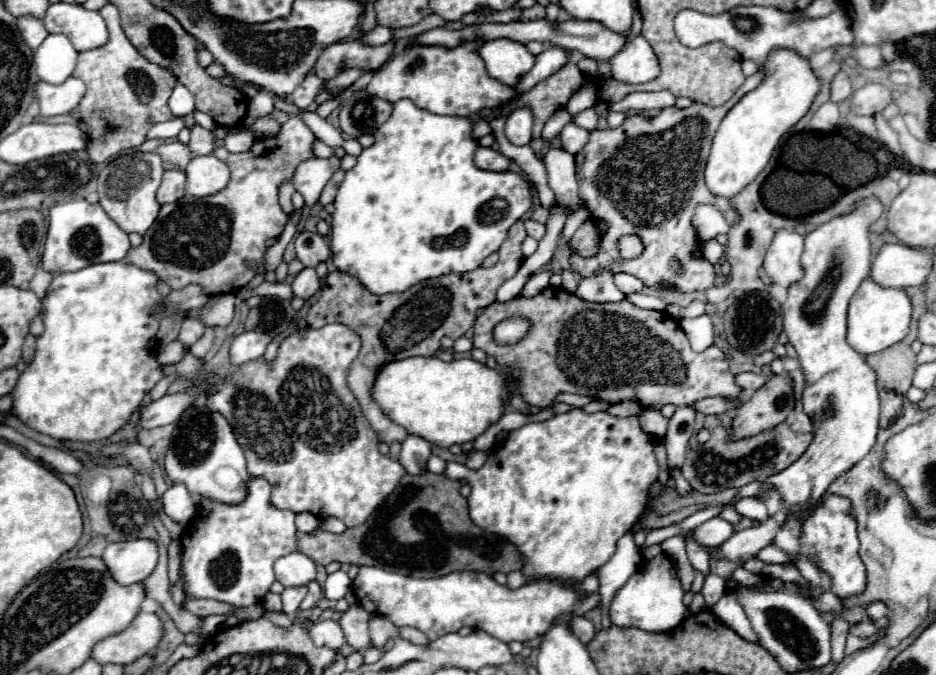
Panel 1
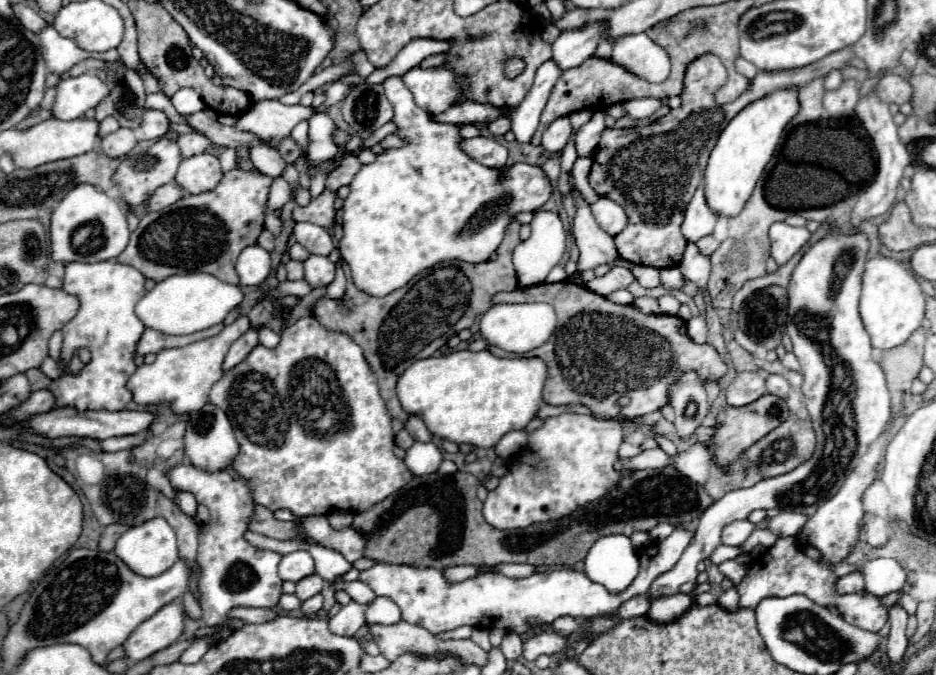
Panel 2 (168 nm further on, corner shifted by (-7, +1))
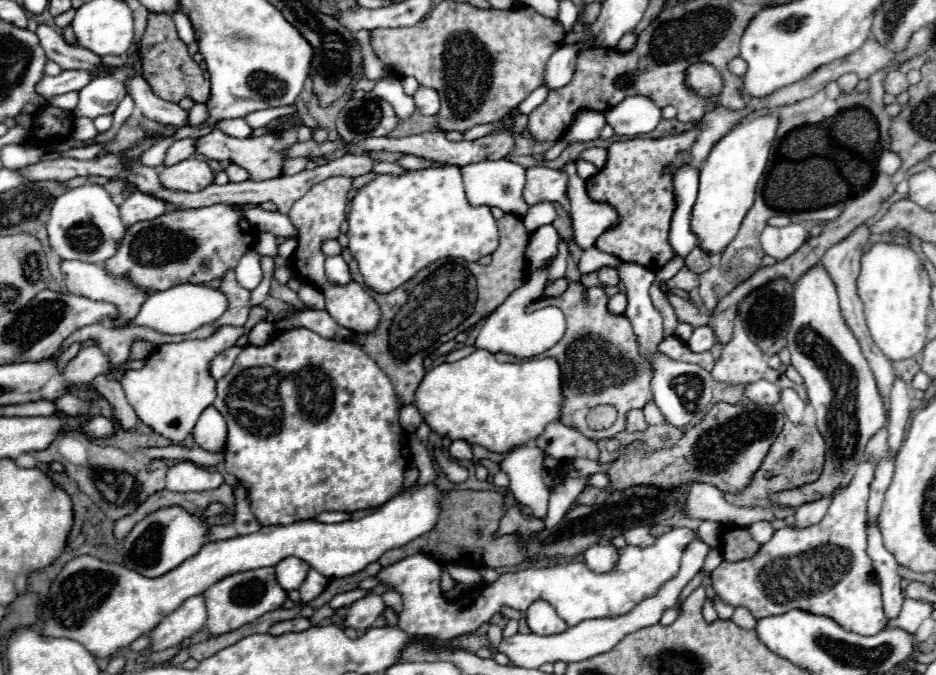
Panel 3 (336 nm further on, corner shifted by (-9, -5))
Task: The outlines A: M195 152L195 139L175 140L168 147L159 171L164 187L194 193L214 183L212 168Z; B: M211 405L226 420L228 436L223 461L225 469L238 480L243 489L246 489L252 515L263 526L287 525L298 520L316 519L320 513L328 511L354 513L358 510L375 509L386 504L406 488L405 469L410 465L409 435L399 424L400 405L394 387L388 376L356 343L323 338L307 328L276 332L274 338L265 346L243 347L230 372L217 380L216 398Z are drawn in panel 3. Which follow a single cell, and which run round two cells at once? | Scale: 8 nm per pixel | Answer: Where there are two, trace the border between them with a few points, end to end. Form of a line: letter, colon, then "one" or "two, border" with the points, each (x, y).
A: two, border (195, 154), (173, 165), (162, 166)
B: one

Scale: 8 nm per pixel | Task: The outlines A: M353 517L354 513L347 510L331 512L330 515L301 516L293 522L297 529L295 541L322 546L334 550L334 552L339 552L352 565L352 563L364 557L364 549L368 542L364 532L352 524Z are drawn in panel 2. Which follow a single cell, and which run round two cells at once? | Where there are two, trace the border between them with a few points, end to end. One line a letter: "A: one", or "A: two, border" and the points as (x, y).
A: two, border (327, 515), (328, 521), (336, 528), (351, 524)

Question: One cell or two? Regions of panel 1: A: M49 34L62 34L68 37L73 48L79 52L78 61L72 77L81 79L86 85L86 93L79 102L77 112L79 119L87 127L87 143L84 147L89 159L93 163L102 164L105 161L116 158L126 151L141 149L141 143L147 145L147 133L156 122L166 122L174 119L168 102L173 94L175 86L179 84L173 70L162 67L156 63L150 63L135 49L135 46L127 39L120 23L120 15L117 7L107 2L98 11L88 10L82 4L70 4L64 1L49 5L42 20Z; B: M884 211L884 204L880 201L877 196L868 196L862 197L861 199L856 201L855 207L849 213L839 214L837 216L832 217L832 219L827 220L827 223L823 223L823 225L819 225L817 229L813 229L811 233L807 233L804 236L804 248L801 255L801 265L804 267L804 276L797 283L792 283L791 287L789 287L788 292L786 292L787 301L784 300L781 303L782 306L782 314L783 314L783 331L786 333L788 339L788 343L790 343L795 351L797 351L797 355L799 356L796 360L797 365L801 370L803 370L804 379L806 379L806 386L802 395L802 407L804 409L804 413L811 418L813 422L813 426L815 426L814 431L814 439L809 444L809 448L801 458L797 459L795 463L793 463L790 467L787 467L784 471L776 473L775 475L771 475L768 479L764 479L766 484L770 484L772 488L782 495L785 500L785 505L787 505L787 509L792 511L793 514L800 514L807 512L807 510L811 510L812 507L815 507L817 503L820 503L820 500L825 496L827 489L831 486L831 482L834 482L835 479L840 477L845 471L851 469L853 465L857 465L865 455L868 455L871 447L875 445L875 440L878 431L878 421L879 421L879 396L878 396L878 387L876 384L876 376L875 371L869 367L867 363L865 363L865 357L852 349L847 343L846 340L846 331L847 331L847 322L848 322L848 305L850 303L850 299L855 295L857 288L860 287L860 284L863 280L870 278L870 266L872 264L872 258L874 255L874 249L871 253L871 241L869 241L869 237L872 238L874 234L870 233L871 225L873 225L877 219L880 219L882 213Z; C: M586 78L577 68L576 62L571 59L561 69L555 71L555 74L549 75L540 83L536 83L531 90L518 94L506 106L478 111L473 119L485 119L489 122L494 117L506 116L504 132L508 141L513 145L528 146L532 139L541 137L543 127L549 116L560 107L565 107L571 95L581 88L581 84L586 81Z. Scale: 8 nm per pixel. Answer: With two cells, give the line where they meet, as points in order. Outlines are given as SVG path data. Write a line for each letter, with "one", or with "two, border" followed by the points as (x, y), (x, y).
A: two, border (98, 11), (107, 29), (107, 39), (96, 48), (79, 52)
B: one
C: two, border (505, 115), (519, 107), (526, 107), (533, 119), (530, 131), (532, 138)

